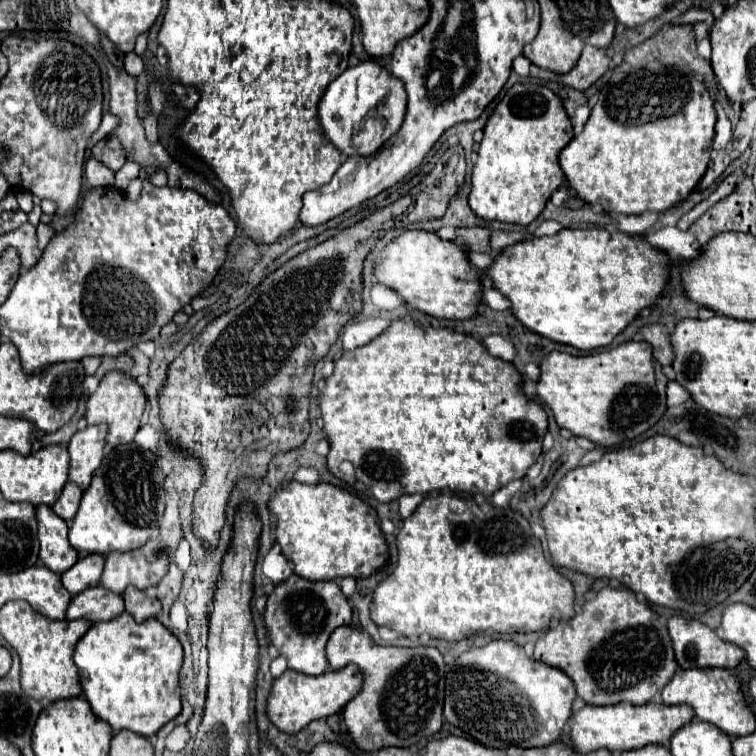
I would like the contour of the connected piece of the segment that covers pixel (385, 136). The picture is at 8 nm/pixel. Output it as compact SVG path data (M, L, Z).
M365 60L339 74L323 92L319 100L319 126L323 136L345 156L375 154L403 124L405 118L405 90L399 80L391 78L387 68Z

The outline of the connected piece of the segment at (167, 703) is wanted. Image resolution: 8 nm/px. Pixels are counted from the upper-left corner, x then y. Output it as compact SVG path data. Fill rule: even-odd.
M123 612L109 622L93 624L77 642L73 662L79 668L85 700L113 732L131 730L149 738L181 712L179 672L183 648L157 618L137 624L131 614Z

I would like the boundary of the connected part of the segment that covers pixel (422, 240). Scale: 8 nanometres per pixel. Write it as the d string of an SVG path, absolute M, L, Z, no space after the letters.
M407 230L391 240L375 260L375 278L379 284L397 292L407 306L435 318L473 318L481 302L479 272L471 268L467 254L451 240L439 240L433 232Z

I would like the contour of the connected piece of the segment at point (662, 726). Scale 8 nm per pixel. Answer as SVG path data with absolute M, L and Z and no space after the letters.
M621 702L621 706L589 706L585 704L581 710L573 712L571 724L571 742L577 754L589 754L597 748L607 748L609 752L629 752L647 744L667 744L669 738L685 724L693 720L689 714L689 706L661 706L661 704L643 704L629 706Z

